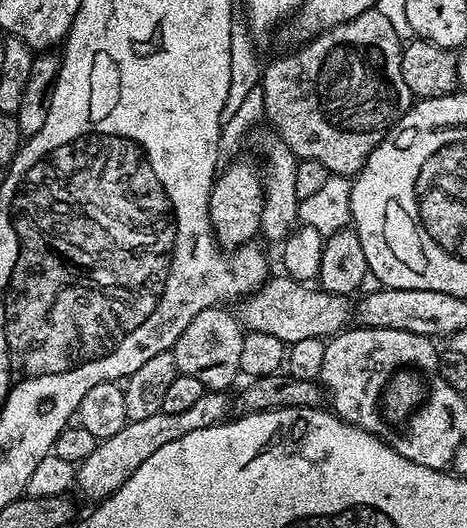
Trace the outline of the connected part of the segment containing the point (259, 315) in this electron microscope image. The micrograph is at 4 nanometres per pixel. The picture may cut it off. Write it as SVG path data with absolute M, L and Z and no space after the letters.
M284 273L275 275L265 281L259 291L252 292L243 300L242 323L248 331L274 333L274 337L281 339L285 345L291 345L294 341L303 341L305 337L327 340L339 335L353 322L354 303L349 296L319 289L311 291L307 282L289 278Z

